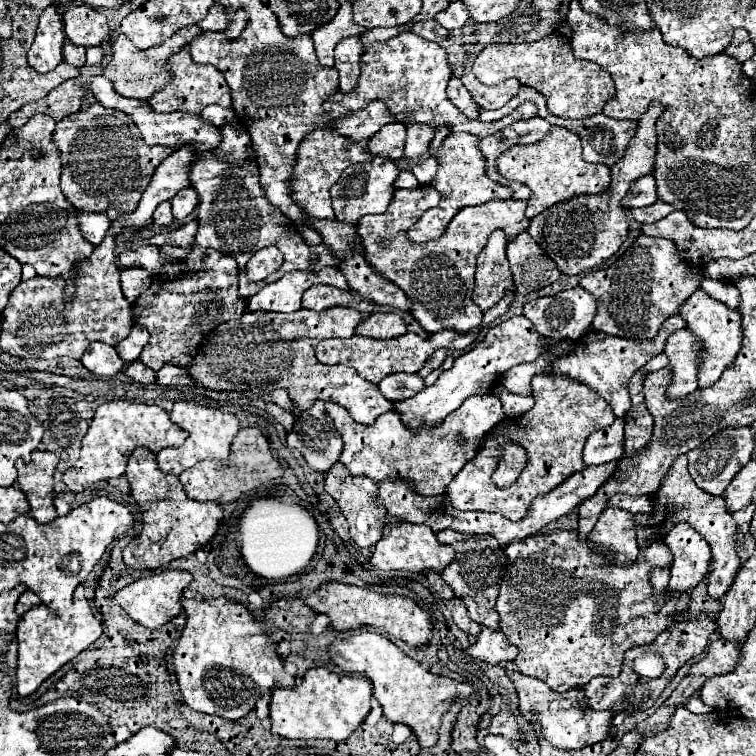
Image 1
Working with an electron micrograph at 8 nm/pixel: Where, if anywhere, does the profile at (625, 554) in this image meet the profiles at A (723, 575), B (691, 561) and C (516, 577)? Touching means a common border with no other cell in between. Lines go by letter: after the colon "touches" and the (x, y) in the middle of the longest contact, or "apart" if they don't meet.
A: touches (636, 530)
B: apart
C: touches (614, 553)

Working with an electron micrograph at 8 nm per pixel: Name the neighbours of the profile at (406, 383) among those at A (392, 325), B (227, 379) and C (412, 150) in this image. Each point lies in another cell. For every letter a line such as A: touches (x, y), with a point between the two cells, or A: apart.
A: apart
B: touches (383, 394)
C: apart

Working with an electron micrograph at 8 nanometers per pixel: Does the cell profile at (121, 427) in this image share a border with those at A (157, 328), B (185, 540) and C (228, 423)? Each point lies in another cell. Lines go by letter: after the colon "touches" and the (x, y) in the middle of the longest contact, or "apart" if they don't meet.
A: apart
B: touches (134, 451)
C: touches (172, 447)

